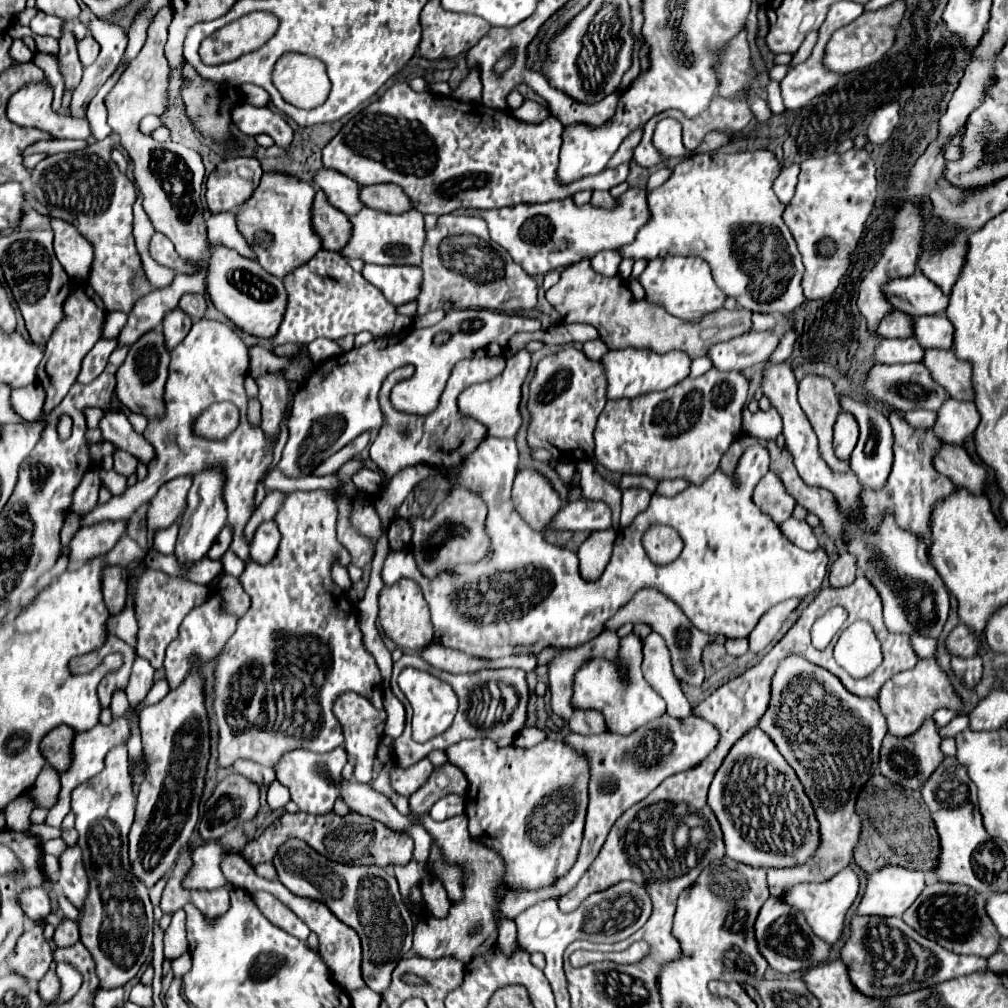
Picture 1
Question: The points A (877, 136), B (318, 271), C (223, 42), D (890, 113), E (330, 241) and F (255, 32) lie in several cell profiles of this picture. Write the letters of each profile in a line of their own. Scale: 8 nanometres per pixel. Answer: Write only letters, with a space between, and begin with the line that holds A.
A D
B
C F
E

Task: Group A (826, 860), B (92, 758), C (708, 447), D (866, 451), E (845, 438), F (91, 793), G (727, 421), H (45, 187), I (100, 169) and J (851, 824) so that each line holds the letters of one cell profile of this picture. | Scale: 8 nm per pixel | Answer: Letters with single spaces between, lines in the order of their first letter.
A J
B
C G
D
E
F
H I

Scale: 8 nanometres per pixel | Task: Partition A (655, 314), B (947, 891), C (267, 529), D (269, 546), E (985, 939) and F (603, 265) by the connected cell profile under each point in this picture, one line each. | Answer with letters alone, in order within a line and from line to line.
A
B E
C D
F

